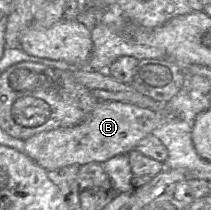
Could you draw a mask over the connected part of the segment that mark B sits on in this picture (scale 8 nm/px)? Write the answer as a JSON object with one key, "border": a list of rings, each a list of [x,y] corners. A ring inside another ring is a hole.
{"border":[[[99,101],[89,117],[72,127],[57,128],[38,133],[24,140],[25,154],[47,171],[69,165],[83,165],[90,162],[102,163],[121,154],[135,150],[137,143],[161,125],[161,116],[148,108],[119,101]]]}

